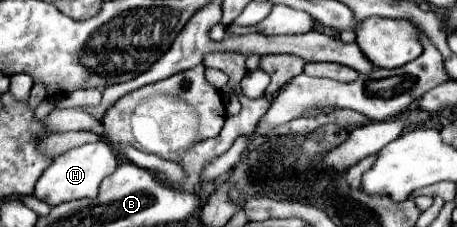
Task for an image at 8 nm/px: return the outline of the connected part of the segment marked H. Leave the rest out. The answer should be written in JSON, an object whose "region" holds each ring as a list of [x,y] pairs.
{"region":[[[100,140],[94,144],[84,144],[80,148],[68,150],[62,156],[56,156],[50,168],[40,176],[40,180],[34,186],[34,196],[48,206],[58,206],[70,200],[80,200],[80,198],[92,198],[98,194],[98,184],[110,176],[118,166],[118,160],[112,152],[112,148]]]}

